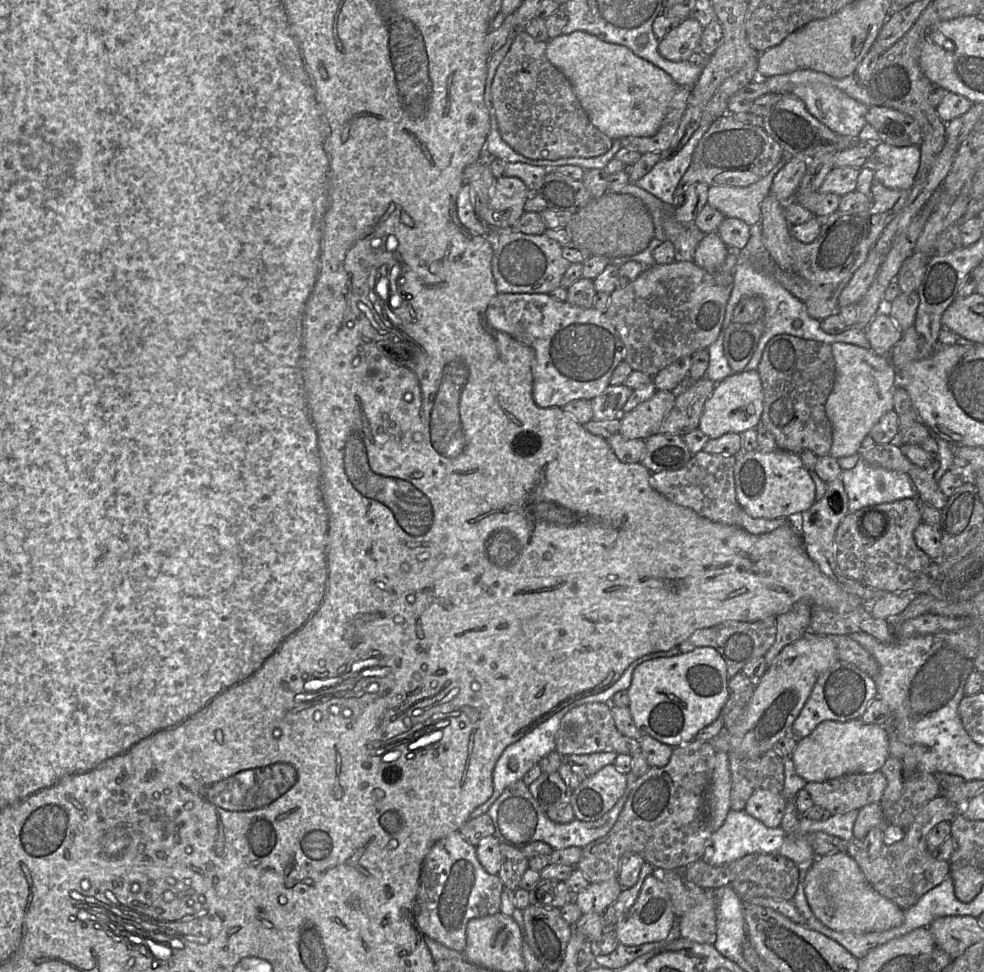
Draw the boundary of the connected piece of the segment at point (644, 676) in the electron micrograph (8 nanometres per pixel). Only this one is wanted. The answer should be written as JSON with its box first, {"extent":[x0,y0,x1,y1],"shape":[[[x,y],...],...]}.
{"extent":[627,647,730,747],"shape":[[[698,647],[688,653],[646,660],[638,665],[632,674],[627,689],[631,716],[642,734],[650,735],[658,741],[677,747],[693,739],[705,726],[712,723],[722,710],[730,696],[727,665],[723,657],[713,647]]]}

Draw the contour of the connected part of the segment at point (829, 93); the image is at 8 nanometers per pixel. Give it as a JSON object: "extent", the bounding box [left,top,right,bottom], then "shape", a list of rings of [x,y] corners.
{"extent":[791,84,869,137],"shape":[[[830,84],[796,85],[791,92],[802,100],[807,110],[821,123],[841,135],[858,137],[867,124],[866,113],[869,106],[851,98],[839,88]]]}

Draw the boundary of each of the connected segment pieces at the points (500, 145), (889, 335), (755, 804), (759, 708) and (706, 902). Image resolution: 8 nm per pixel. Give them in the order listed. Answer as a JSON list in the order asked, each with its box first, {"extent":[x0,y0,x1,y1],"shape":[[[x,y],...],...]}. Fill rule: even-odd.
[{"extent":[484,87,528,163],"shape":[[[491,87],[485,88],[484,102],[489,111],[490,131],[485,142],[485,150],[491,158],[501,158],[508,162],[525,163],[528,159],[515,152],[501,137],[498,130],[497,118],[495,109],[492,103]]]},{"extent":[865,312,902,358],"shape":[[[878,312],[865,331],[870,349],[875,354],[888,358],[902,335],[898,326],[886,312]]]},{"extent":[745,789,787,827],"shape":[[[767,789],[756,790],[747,800],[745,811],[767,827],[780,827],[787,798],[782,793]]]},{"extent":[713,633,839,758],"shape":[[[809,633],[785,646],[773,659],[764,675],[757,681],[753,696],[745,711],[731,728],[723,728],[713,739],[716,751],[735,750],[749,758],[756,758],[774,748],[775,743],[791,735],[791,727],[807,701],[818,677],[839,661],[831,637]]]},{"extent":[680,891,717,944],"shape":[[[711,891],[680,917],[680,933],[686,940],[714,944],[717,938],[716,900]]]}]

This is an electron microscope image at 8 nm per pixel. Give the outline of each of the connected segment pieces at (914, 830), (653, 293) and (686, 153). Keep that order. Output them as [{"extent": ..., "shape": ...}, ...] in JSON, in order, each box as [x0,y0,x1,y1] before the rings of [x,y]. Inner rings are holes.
[{"extent":[844,795,960,911],"shape":[[[939,795],[930,800],[917,814],[913,823],[904,829],[905,835],[902,840],[885,845],[877,857],[870,857],[853,841],[844,840],[844,852],[857,862],[867,881],[879,894],[905,911],[950,874],[950,863],[937,860],[930,854],[927,847],[927,835],[938,823],[951,822],[960,811],[960,805]]]},{"extent":[605,261,733,377],"shape":[[[674,261],[670,264],[655,264],[645,268],[628,285],[615,289],[610,293],[605,313],[616,328],[626,348],[624,361],[633,370],[654,377],[676,360],[708,349],[719,336],[733,283],[733,272],[708,272],[696,265],[694,261]]]},{"extent":[634,127,703,205],"shape":[[[699,127],[683,148],[672,156],[662,156],[654,167],[634,184],[672,205],[674,191],[692,163],[693,153],[703,134],[702,127]]]}]

